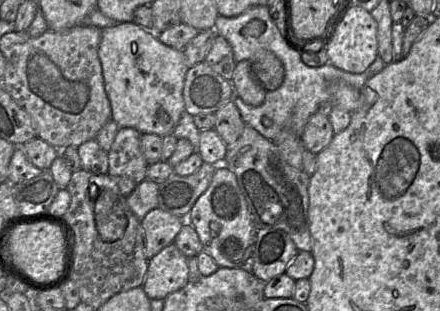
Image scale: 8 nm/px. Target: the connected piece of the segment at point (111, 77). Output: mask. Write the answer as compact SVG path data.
M132 21L102 29L98 56L112 119L118 126L161 137L172 134L185 111L183 88L189 68L183 51L163 44L152 30Z

